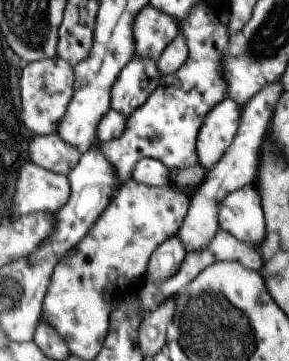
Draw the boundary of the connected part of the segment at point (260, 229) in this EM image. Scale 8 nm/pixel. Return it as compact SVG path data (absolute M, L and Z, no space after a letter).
M255 185L230 192L217 206L219 229L229 232L239 242L260 249L265 238L265 224Z

